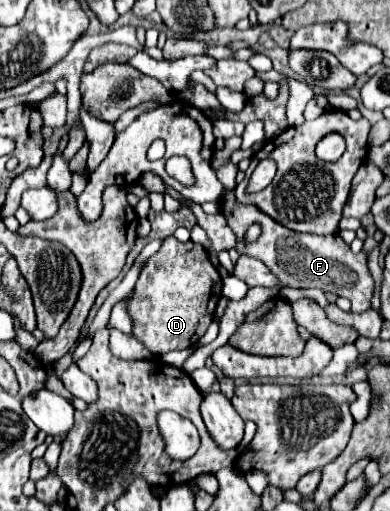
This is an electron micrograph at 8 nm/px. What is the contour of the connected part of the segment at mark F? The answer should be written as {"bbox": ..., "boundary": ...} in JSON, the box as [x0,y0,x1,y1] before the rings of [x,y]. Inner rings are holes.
{"bbox":[182,164,374,374],"boundary":[[[224,164],[220,170],[216,170],[218,180],[224,184],[224,194],[218,200],[220,214],[226,218],[226,224],[236,234],[236,250],[240,254],[254,256],[254,258],[262,260],[270,268],[270,272],[278,278],[278,286],[274,286],[274,288],[260,288],[260,290],[248,290],[248,294],[242,300],[230,302],[228,308],[226,308],[226,314],[224,314],[224,318],[220,322],[220,334],[218,334],[218,338],[214,342],[210,342],[210,344],[202,346],[200,350],[196,350],[196,354],[190,356],[184,362],[182,370],[186,374],[202,368],[204,362],[206,362],[206,358],[216,348],[220,348],[220,346],[224,346],[228,342],[228,338],[236,332],[236,328],[240,326],[240,322],[244,322],[244,318],[252,310],[256,310],[258,306],[262,306],[268,298],[278,296],[284,286],[292,286],[292,288],[320,288],[322,292],[334,292],[334,294],[338,294],[342,298],[348,298],[352,302],[352,312],[366,312],[368,308],[372,308],[370,306],[370,300],[372,300],[372,294],[374,294],[374,280],[372,280],[370,270],[368,270],[366,252],[354,254],[350,250],[350,246],[346,246],[344,240],[338,234],[330,234],[330,236],[296,234],[296,232],[284,228],[282,224],[278,224],[276,220],[272,220],[262,210],[256,210],[256,206],[252,206],[252,204],[250,206],[240,204],[236,200],[236,196],[234,196],[236,172],[238,172],[238,166],[236,164]],[[252,224],[260,224],[262,226],[262,234],[258,236],[256,242],[246,242],[244,236],[246,236],[246,230]]]}

